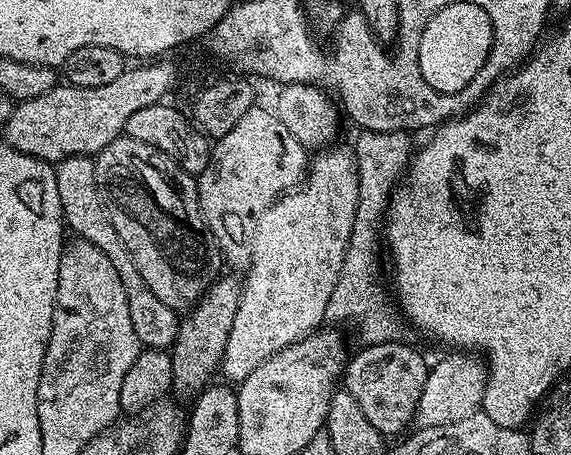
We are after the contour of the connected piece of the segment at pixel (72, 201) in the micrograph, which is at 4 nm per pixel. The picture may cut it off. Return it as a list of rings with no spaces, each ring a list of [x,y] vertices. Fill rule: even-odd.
[[[68,156],[56,161],[53,173],[55,186],[59,186],[59,202],[64,223],[70,233],[77,232],[73,234],[91,242],[91,246],[101,250],[111,262],[111,266],[115,266],[119,282],[123,284],[123,294],[127,294],[127,311],[131,314],[131,326],[135,326],[138,344],[145,348],[172,349],[177,337],[178,313],[171,306],[167,306],[167,302],[159,302],[159,298],[151,294],[147,282],[143,282],[143,274],[139,274],[131,254],[127,254],[123,238],[115,234],[115,226],[111,226],[111,218],[107,218],[105,207],[101,204],[94,163],[94,157],[91,156]]]

